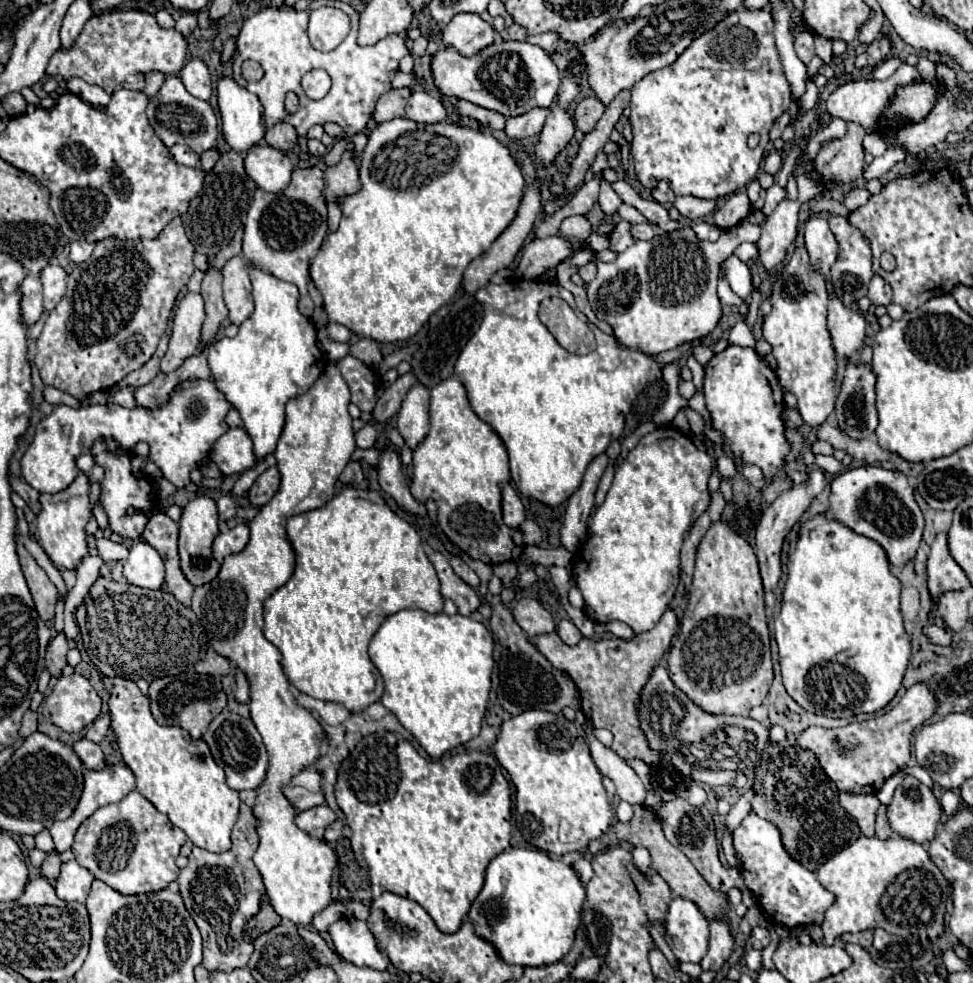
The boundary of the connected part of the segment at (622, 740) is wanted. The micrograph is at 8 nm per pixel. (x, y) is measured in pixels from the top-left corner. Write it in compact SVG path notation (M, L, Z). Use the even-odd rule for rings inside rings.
M668 609L660 623L642 635L634 635L630 641L616 639L616 637L602 637L598 641L582 639L576 647L568 647L560 641L556 633L550 635L538 635L530 641L554 667L560 671L566 671L566 675L572 677L574 685L580 693L580 707L588 721L596 727L604 727L612 731L614 735L614 751L624 759L640 759L652 769L664 769L668 765L666 751L654 751L646 743L646 735L642 735L642 729L638 727L638 699L642 693L642 687L646 685L646 679L650 679L650 671L662 661L664 653L670 647L670 641L676 633L678 621L676 613Z

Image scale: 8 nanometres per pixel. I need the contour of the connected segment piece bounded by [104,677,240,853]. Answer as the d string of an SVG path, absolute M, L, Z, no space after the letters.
M104 677L104 685L110 691L112 727L120 753L136 775L138 793L180 827L192 845L212 853L228 851L232 847L230 833L238 819L240 793L228 787L226 773L214 761L206 741L194 741L182 727L158 725L150 713L148 697L140 693L136 683L122 677Z

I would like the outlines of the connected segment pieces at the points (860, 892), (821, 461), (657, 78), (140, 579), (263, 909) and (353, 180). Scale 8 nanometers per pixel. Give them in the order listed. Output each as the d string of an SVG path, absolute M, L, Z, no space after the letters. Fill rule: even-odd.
M858 837L856 841L828 859L820 869L818 869L818 881L836 895L836 903L826 911L826 917L822 921L822 933L824 933L824 943L832 945L834 939L838 939L842 933L860 933L866 929L876 929L882 927L890 934L898 933L902 936L902 931L898 931L898 925L892 925L884 915L882 909L878 907L882 891L902 873L908 869L926 869L930 871L938 883L942 883L944 875L938 871L936 863L930 859L928 851L910 839L904 837L890 837L890 839L878 839L878 837Z
M818 455L818 457L816 457L816 465L818 465L820 469L828 471L828 473L834 473L834 475L842 471L842 463L840 463L838 459L834 459L834 457L822 457L822 455Z
M742 9L732 13L712 31L694 39L670 67L646 75L646 79L632 87L630 111L634 139L630 149L636 177L648 189L664 179L670 183L674 195L692 195L700 199L728 197L756 177L770 141L768 131L772 123L788 111L790 103L790 83L786 83L786 75L782 75L782 61L778 59L774 43L774 17L764 9ZM750 133L760 135L760 145L756 149L748 149L746 145Z
M146 541L134 543L130 547L128 563L124 563L124 577L128 579L128 583L138 587L160 589L164 585L162 557Z
M262 899L262 903L260 903L260 913L254 917L254 921L256 921L256 929L258 929L260 933L266 933L266 931L270 931L272 927L276 927L276 925L280 923L280 917L276 915L276 911L274 911L272 905L268 903L268 899Z
M346 151L336 167L326 167L324 175L326 175L326 189L324 189L326 201L342 199L360 189L358 163L352 159L352 151Z

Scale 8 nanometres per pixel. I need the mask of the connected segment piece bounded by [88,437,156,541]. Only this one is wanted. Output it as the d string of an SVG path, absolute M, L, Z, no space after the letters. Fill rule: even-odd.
M100 437L92 443L92 447L88 449L88 453L94 457L94 463L100 465L104 469L104 479L100 481L102 493L98 497L98 505L106 511L108 515L108 523L110 523L110 531L118 533L124 541L126 539L138 539L154 511L156 505L156 493L154 493L154 485L152 481L148 481L146 477L136 477L132 471L132 449L124 449L116 439L112 437ZM134 507L136 513L134 515L126 515L126 509Z

